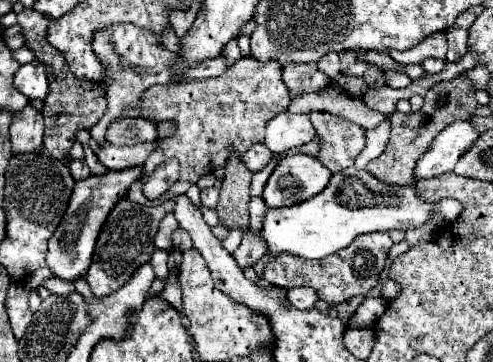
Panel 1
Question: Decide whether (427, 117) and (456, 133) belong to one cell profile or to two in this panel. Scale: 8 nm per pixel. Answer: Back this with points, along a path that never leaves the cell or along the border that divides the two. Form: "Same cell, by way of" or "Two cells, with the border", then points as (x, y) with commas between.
Two cells, with the border (414, 181), (413, 170), (416, 163), (427, 152), (435, 136), (438, 136), (441, 130), (444, 130), (447, 126), (459, 120), (470, 121)

